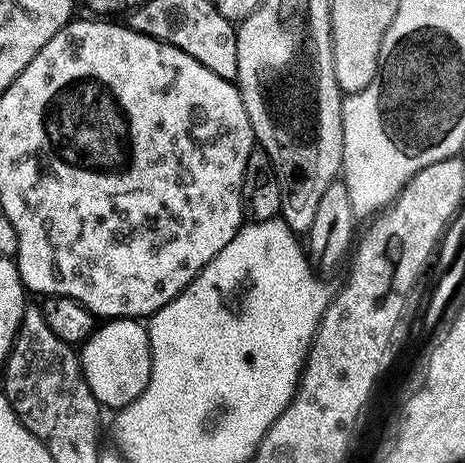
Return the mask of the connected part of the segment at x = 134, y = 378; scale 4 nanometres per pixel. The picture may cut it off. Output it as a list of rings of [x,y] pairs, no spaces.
[[[113,318],[97,325],[79,347],[80,370],[90,392],[101,407],[117,410],[128,406],[138,397],[152,371],[152,350],[143,321],[135,318]]]

